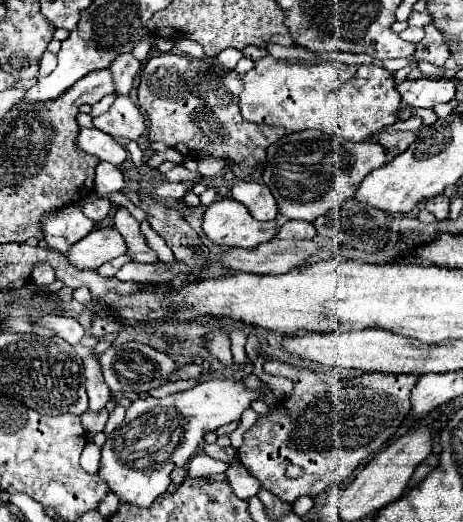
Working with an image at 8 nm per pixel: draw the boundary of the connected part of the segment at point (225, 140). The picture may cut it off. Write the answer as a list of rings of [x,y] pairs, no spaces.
[[[170,52],[154,56],[142,68],[138,84],[138,104],[148,116],[146,136],[150,142],[164,142],[192,160],[216,156],[244,166],[264,164],[268,146],[286,132],[244,120],[238,108],[240,92],[240,74],[224,68],[216,58],[188,58]]]

